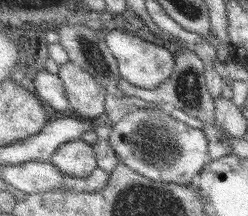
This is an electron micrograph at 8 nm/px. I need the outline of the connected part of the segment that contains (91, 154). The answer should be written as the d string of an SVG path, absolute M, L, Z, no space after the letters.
M82 139L65 142L53 154L51 160L60 172L72 178L90 176L99 167L93 145Z

